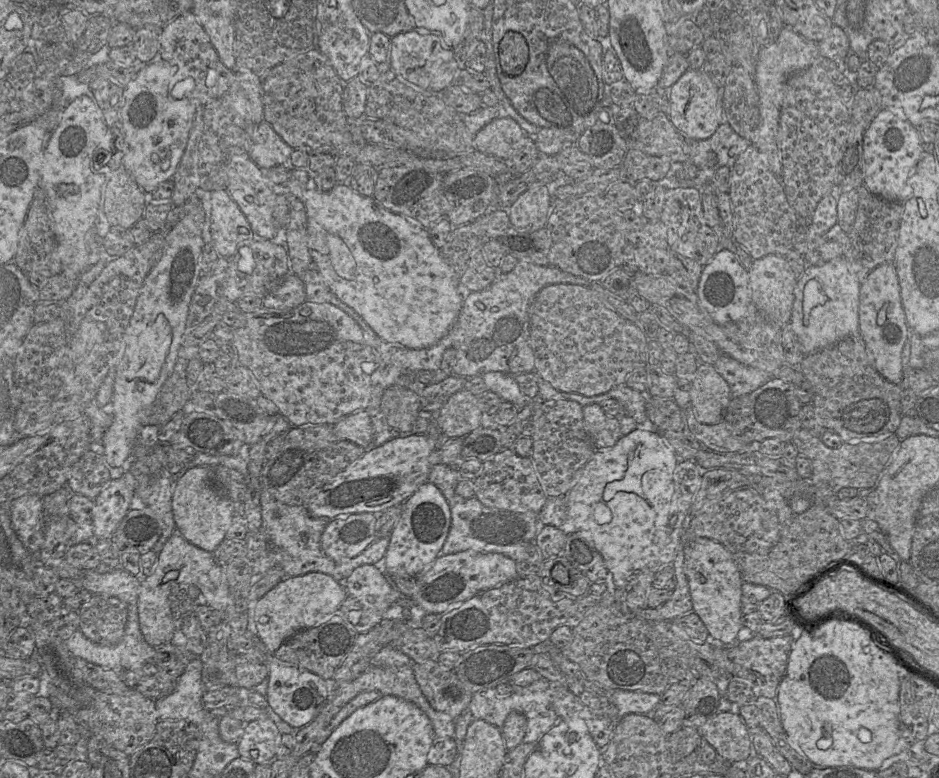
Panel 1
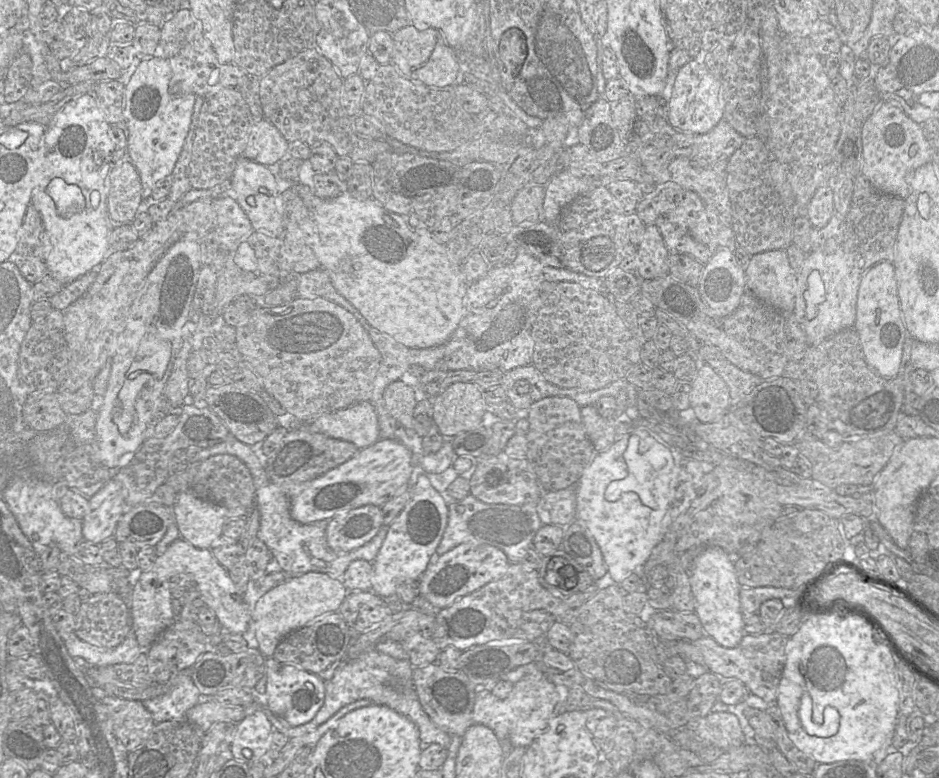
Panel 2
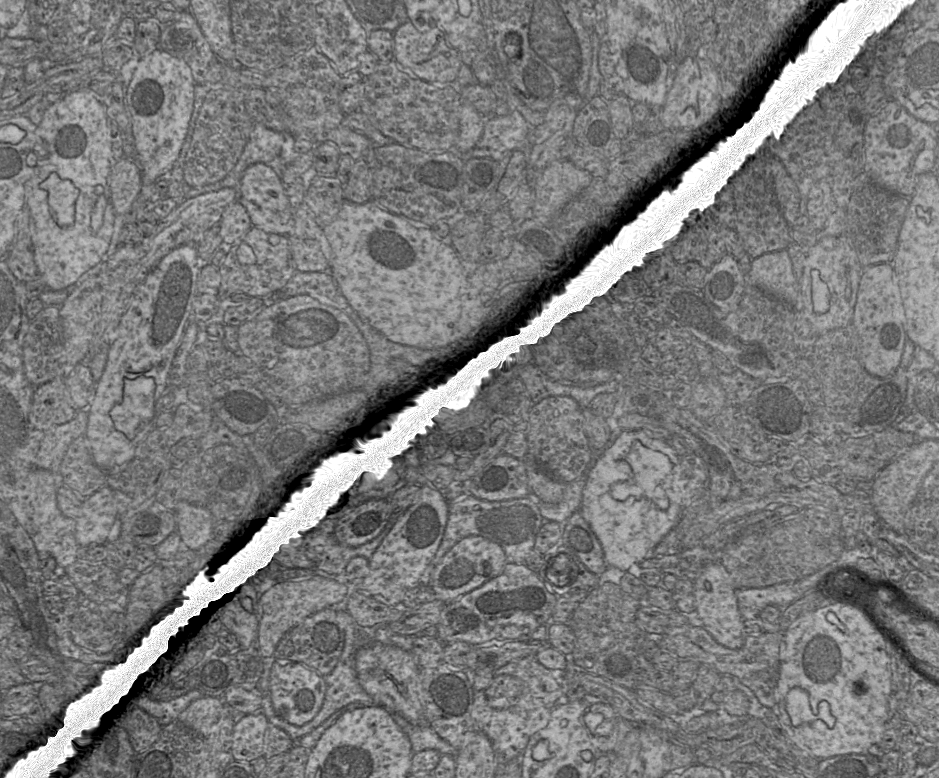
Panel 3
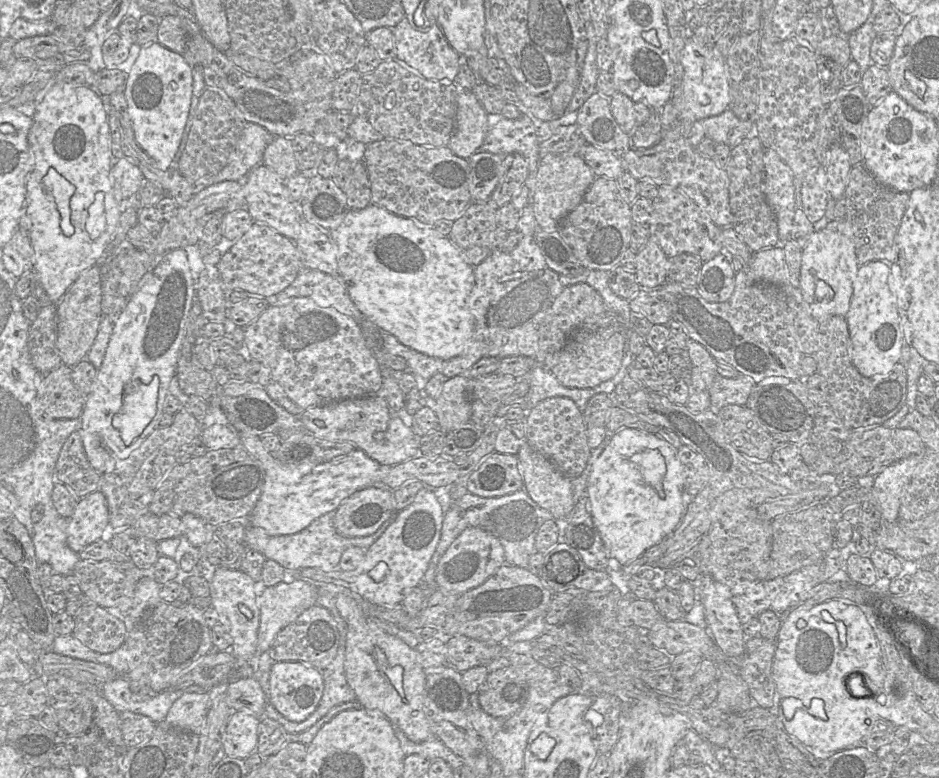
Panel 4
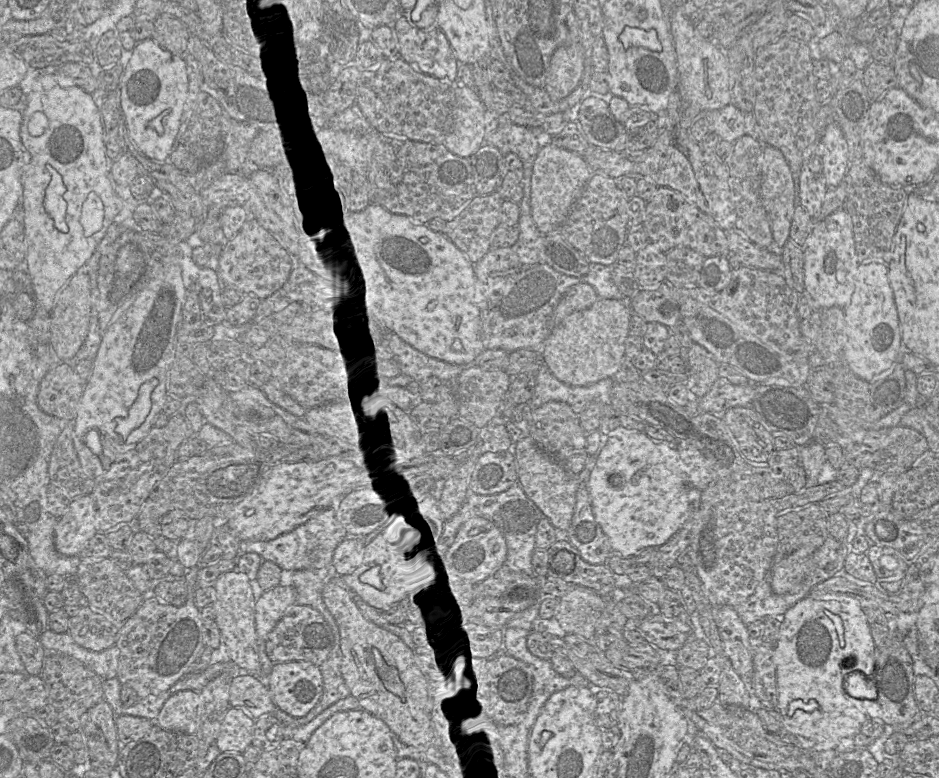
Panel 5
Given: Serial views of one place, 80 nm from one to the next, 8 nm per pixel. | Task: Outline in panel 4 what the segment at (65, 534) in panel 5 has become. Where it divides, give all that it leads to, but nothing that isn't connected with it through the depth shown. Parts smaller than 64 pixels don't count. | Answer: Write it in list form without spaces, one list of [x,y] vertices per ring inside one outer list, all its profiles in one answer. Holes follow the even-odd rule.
[[[97,490],[80,498],[68,519],[68,546],[79,553],[87,545],[106,536],[108,531],[111,531],[109,510],[103,492]]]

